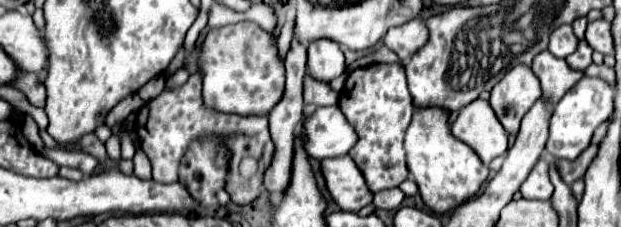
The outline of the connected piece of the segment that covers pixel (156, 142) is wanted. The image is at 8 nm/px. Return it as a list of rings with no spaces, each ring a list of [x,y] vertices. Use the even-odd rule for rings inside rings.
[[[199,72],[191,74],[189,80],[177,88],[165,88],[155,100],[143,104],[135,118],[137,136],[141,142],[143,152],[151,160],[153,166],[153,180],[169,184],[177,182],[177,170],[179,162],[189,146],[191,140],[201,138],[205,134],[221,136],[221,140],[233,150],[231,166],[229,166],[229,178],[225,190],[231,196],[231,202],[235,204],[249,204],[253,202],[263,184],[263,172],[267,170],[271,156],[273,156],[273,140],[269,136],[267,116],[239,116],[239,114],[225,114],[217,110],[209,110],[203,104],[201,96],[201,84],[203,76]],[[243,158],[255,158],[257,160],[257,172],[251,178],[243,178],[241,174],[241,160]]]

